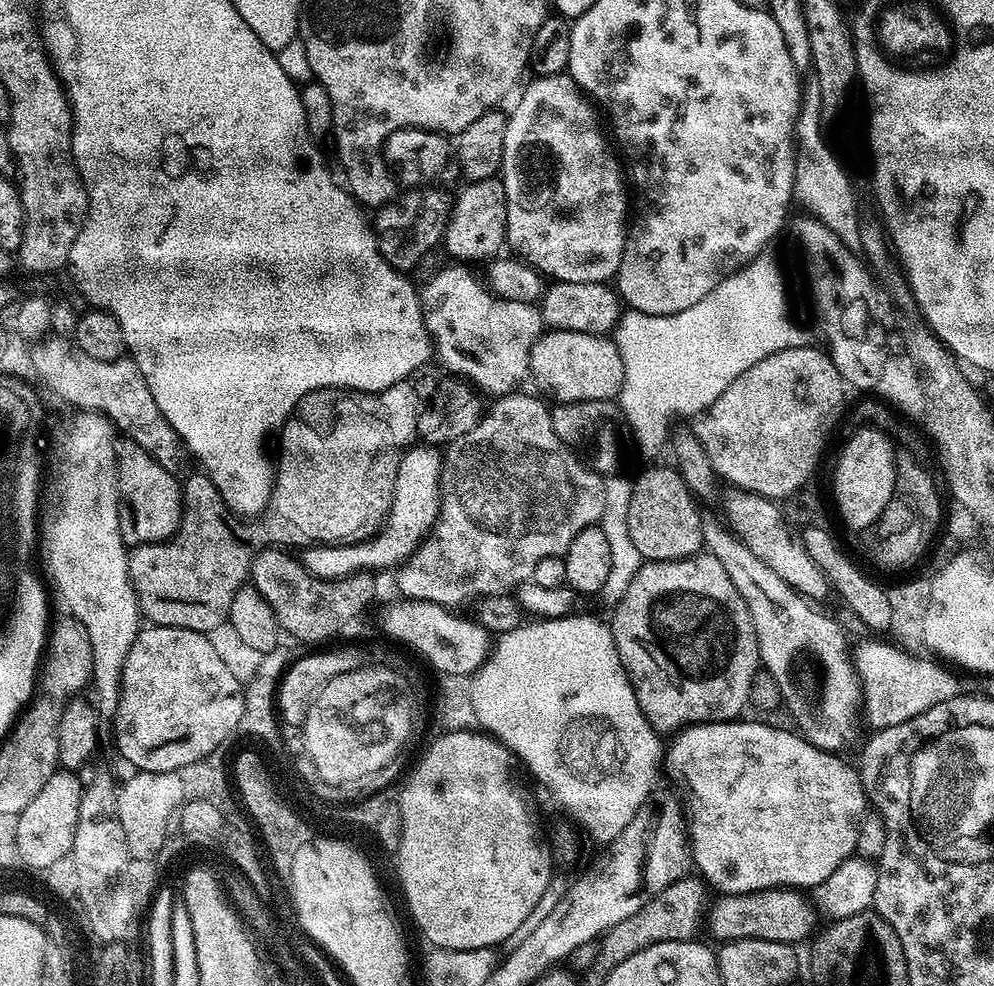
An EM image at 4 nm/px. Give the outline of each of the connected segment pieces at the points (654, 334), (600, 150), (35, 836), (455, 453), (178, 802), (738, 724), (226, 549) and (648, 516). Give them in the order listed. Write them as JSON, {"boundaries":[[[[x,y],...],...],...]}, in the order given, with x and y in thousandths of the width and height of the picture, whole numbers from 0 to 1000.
{"boundaries":[[[[760,263],[749,268],[747,272],[743,272],[740,276],[733,278],[722,290],[718,290],[718,294],[714,294],[714,298],[710,298],[710,302],[706,302],[706,306],[698,306],[698,310],[694,310],[682,318],[655,320],[649,316],[632,314],[624,320],[618,332],[618,348],[622,359],[626,363],[626,375],[628,376],[628,386],[626,387],[626,396],[622,403],[622,411],[627,425],[632,425],[632,430],[636,433],[636,442],[640,445],[640,450],[646,457],[656,458],[659,454],[666,453],[667,450],[669,453],[670,447],[674,442],[674,431],[677,429],[676,422],[684,422],[680,424],[692,424],[688,422],[701,421],[700,423],[703,423],[705,420],[711,418],[714,411],[726,400],[726,396],[730,396],[730,391],[734,391],[734,387],[738,387],[738,383],[742,383],[742,379],[755,375],[755,371],[767,367],[767,363],[771,363],[775,359],[783,359],[792,353],[810,352],[811,345],[809,345],[808,335],[793,322],[793,296],[789,293],[790,284],[790,277],[782,278],[777,273],[777,267],[763,266]]],[[[540,76],[536,80],[528,87],[519,111],[513,114],[507,133],[503,169],[511,206],[510,251],[515,251],[519,255],[516,257],[540,276],[555,280],[551,282],[556,285],[607,288],[619,281],[628,257],[632,199],[628,196],[630,178],[624,175],[625,163],[610,134],[608,139],[604,131],[597,102],[585,93],[574,77]]],[[[58,781],[50,785],[46,797],[38,801],[36,811],[32,811],[32,819],[24,824],[20,831],[20,864],[23,873],[28,872],[28,877],[34,881],[52,878],[70,862],[74,854],[75,840],[78,838],[79,814],[86,796],[79,791],[77,784],[72,781]]],[[[512,400],[504,402],[498,407],[495,415],[484,421],[483,427],[469,440],[465,440],[460,446],[455,446],[446,455],[443,469],[443,520],[439,522],[439,528],[434,539],[423,549],[422,555],[413,560],[408,568],[397,577],[398,596],[403,605],[411,609],[432,609],[438,613],[448,615],[459,615],[466,609],[472,611],[489,603],[501,603],[503,601],[514,601],[528,588],[533,588],[537,582],[537,574],[545,570],[545,566],[553,564],[566,564],[571,559],[573,550],[586,538],[603,532],[604,522],[608,516],[608,488],[605,482],[596,473],[587,471],[580,459],[567,450],[565,444],[558,439],[557,428],[552,411],[547,411],[546,405],[538,406],[535,402],[523,402],[524,400]]],[[[137,783],[120,800],[119,830],[127,846],[127,858],[135,870],[156,869],[169,848],[169,835],[174,835],[186,814],[179,783]]],[[[741,728],[722,734],[694,734],[683,744],[677,745],[676,756],[673,754],[670,759],[671,778],[673,775],[674,778],[681,779],[692,798],[690,831],[699,883],[706,889],[709,898],[716,900],[717,897],[724,907],[766,905],[772,901],[816,903],[822,897],[831,895],[831,890],[835,890],[835,886],[839,886],[839,882],[843,882],[843,878],[847,878],[847,874],[851,874],[860,865],[857,863],[860,862],[861,851],[865,848],[865,827],[871,820],[871,808],[864,782],[858,776],[856,779],[848,771],[848,766],[827,761],[800,741],[792,742],[789,738],[776,738],[773,734],[760,734],[757,730],[748,729]]],[[[198,477],[194,483],[188,483],[183,487],[181,535],[170,548],[159,552],[138,552],[129,560],[129,591],[137,599],[137,609],[146,630],[162,637],[186,637],[213,643],[216,637],[229,633],[231,611],[235,611],[235,602],[246,595],[254,579],[254,568],[263,555],[289,553],[291,525],[282,518],[282,511],[278,511],[274,503],[261,526],[243,529],[242,524],[229,516],[223,501],[219,501],[208,481]]],[[[679,474],[652,475],[641,487],[635,488],[635,493],[630,529],[645,569],[688,568],[708,556],[706,519],[700,516],[701,504],[692,496]]]]}

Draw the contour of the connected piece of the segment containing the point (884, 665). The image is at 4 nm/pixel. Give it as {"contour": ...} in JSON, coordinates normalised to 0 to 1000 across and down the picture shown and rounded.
{"contour":[[[869,647],[856,662],[867,703],[867,726],[873,729],[877,740],[903,736],[924,724],[967,705],[966,690],[957,676],[930,665],[916,665],[897,653],[888,653],[885,647]]]}

